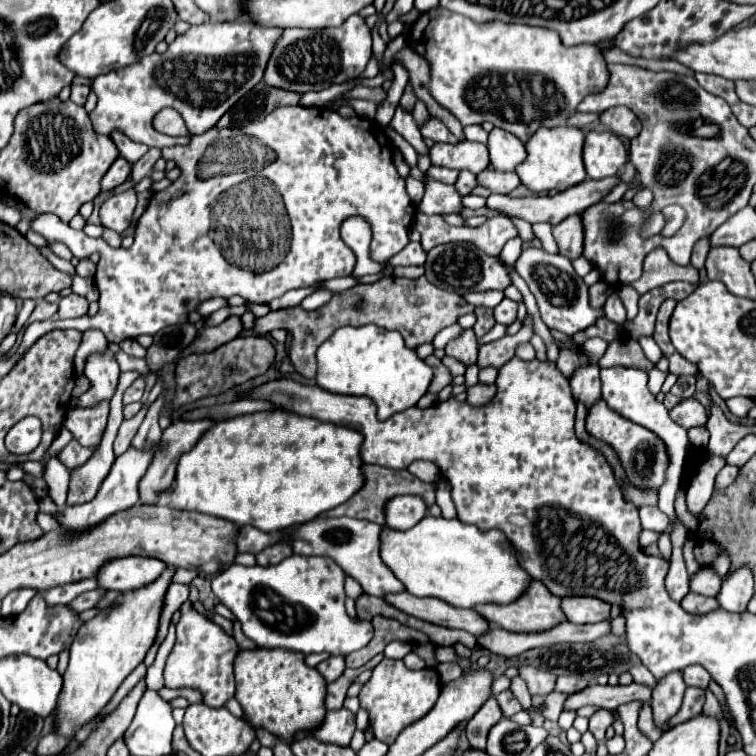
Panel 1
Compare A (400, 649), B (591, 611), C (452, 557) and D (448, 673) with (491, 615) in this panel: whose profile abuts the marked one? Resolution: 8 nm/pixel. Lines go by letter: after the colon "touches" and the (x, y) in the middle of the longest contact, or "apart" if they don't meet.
A: apart
B: touches (561, 610)
C: touches (503, 604)
D: apart

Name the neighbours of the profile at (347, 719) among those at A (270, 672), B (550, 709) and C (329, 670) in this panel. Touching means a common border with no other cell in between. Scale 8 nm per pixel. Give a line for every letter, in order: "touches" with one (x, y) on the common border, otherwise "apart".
A: touches (322, 724)
B: apart
C: apart

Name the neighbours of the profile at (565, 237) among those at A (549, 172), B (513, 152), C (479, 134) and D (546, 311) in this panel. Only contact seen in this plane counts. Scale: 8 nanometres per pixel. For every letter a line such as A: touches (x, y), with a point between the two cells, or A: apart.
A: apart
B: apart
C: apart
D: touches (565, 256)

